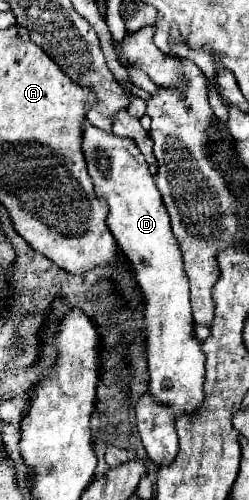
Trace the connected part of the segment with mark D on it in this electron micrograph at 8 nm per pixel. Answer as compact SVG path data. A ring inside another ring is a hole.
M86 118L82 122L82 152L88 174L94 180L96 198L108 204L106 224L136 270L136 280L144 290L150 390L154 398L168 404L174 414L194 412L204 398L204 354L200 350L200 342L192 336L194 318L190 314L190 290L160 190L152 180L146 160L138 154L138 146L130 142L130 138L120 138L112 132L100 130Z

